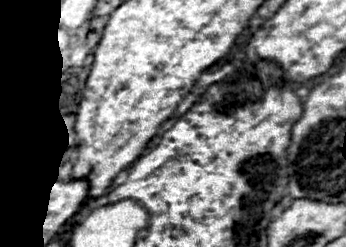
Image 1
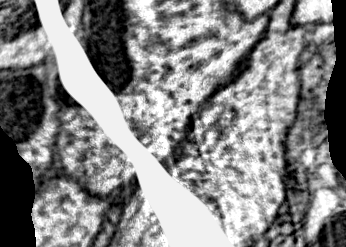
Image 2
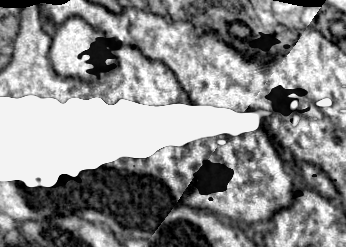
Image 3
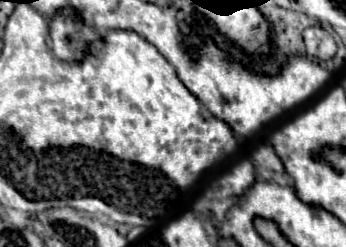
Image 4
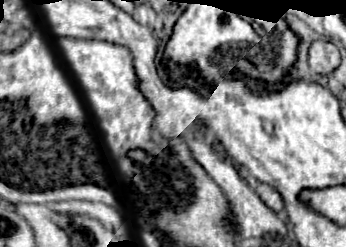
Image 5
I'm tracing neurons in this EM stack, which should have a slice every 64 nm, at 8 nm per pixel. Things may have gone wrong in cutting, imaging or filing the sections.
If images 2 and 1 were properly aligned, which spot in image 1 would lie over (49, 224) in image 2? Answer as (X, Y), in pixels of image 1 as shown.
(327, 31)

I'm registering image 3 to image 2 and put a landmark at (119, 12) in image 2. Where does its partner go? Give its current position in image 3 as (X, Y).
(90, 178)

